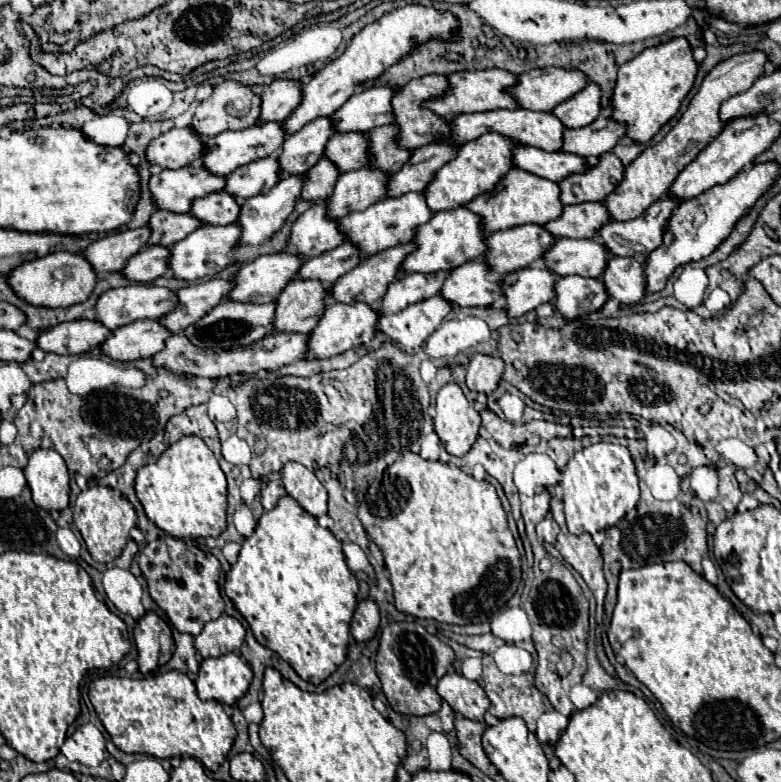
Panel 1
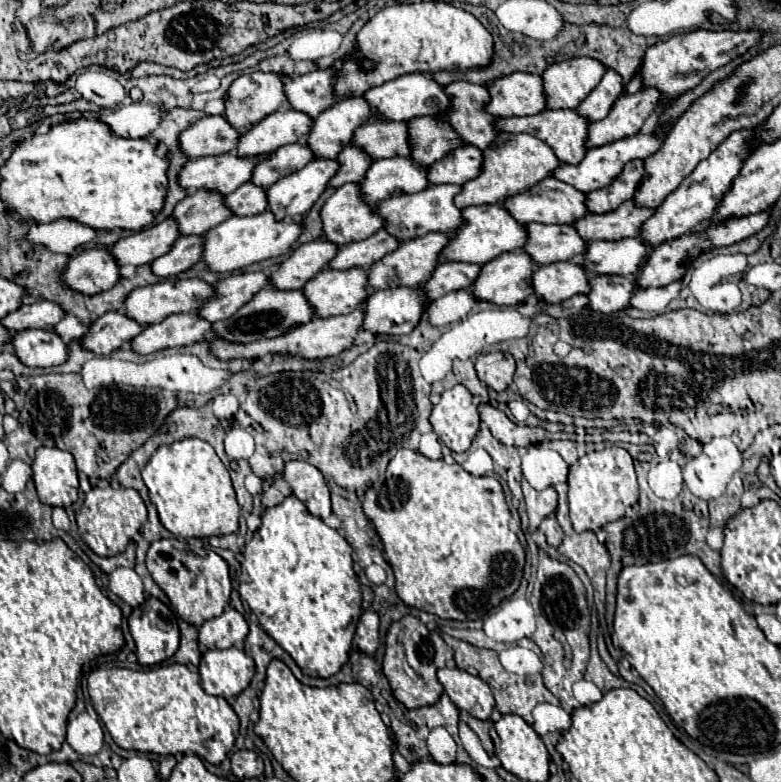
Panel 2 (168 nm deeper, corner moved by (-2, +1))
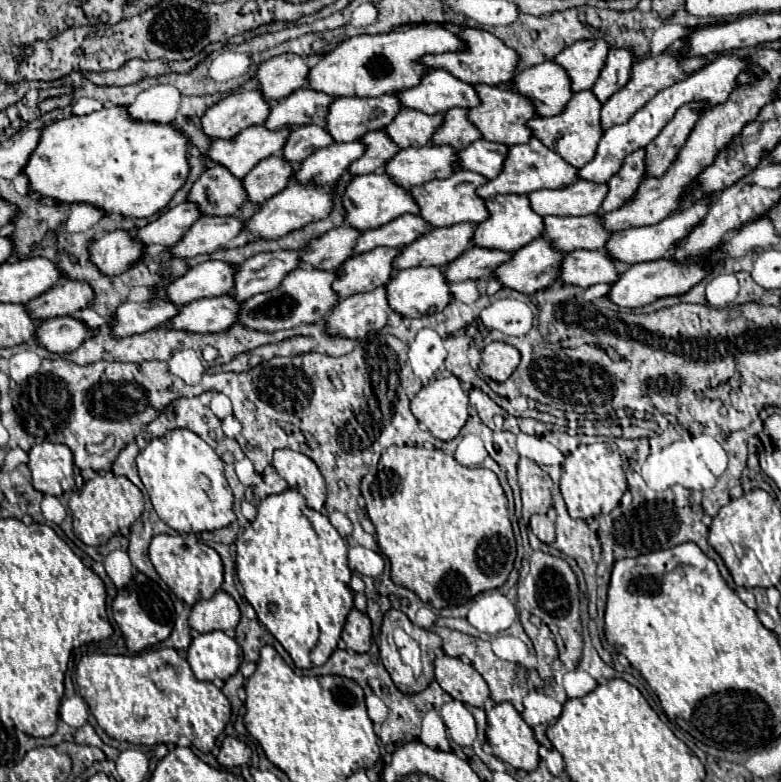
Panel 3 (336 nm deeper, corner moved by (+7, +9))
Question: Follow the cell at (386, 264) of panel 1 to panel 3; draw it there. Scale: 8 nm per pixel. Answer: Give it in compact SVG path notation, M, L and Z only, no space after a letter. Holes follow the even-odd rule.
M457 224L445 228L431 228L409 246L401 248L393 260L393 270L415 268L415 266L437 266L443 268L471 246L473 226Z

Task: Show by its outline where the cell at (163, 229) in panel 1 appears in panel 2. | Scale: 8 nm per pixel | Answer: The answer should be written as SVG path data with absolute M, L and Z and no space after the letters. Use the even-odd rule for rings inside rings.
M196 190L174 208L174 218L182 234L206 234L230 216L234 214L224 204L224 194L214 190Z

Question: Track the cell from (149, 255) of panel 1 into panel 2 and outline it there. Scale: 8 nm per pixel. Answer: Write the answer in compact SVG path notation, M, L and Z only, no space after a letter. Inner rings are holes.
M182 236L174 248L152 262L152 272L160 278L170 278L190 270L202 260L204 236Z

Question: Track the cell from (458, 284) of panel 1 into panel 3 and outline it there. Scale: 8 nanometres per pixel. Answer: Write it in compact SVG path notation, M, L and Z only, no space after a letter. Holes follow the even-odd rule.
M537 238L515 250L509 260L501 262L493 270L493 274L505 288L533 294L557 280L559 264L561 252L553 250L549 240Z

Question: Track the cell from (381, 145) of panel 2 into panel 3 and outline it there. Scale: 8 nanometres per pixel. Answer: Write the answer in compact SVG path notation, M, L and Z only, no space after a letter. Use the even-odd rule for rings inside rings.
M401 108L399 114L393 118L391 124L383 128L383 132L399 146L399 148L409 148L409 146L425 146L437 126L441 124L441 114L421 114L419 110L405 110Z

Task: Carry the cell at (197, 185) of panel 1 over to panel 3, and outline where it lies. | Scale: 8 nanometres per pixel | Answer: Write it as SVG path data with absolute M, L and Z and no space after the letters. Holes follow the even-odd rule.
M249 126L231 140L213 140L207 160L227 168L235 178L243 178L253 166L269 156L279 156L289 130L271 132L263 126Z

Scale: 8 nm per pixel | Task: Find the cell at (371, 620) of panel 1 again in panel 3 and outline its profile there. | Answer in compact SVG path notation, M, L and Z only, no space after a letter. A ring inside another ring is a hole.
M353 608L347 616L341 640L353 652L367 652L371 648L371 620L367 614Z

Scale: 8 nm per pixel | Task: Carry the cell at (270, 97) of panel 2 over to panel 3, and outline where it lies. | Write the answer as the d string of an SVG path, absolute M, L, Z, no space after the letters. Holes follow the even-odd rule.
M281 54L261 62L255 70L255 80L267 102L277 102L291 92L307 86L307 64L297 54Z

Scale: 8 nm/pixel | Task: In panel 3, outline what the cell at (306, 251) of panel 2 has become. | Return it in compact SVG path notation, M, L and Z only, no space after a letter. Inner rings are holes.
M351 226L333 228L307 242L307 246L301 250L301 262L311 264L317 270L335 270L351 256L357 238L359 230L353 230Z

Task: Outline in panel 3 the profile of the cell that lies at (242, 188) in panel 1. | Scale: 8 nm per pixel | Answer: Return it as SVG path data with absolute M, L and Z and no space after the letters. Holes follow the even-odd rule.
M295 126L283 146L283 158L287 162L291 162L293 166L299 166L299 162L303 162L309 154L313 154L313 150L325 148L333 144L333 138L329 138L329 134L325 134L325 128L321 126Z

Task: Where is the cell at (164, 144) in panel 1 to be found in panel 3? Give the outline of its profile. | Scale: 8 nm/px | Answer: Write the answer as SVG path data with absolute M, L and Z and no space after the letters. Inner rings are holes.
M259 90L229 94L221 102L207 108L201 116L201 126L207 138L231 140L241 130L263 124L269 116L269 102L261 96Z

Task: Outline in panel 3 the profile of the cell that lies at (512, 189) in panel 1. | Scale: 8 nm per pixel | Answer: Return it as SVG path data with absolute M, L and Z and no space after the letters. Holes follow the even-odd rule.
M577 180L557 190L535 190L527 198L531 208L539 216L587 216L601 210L601 202L607 194L607 184L593 184Z

